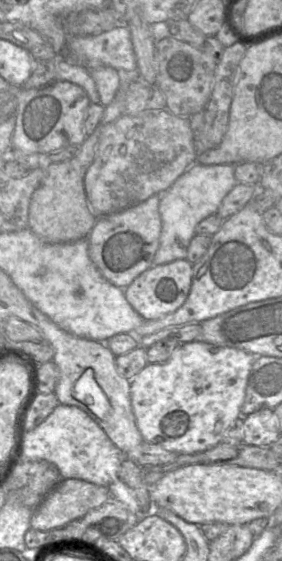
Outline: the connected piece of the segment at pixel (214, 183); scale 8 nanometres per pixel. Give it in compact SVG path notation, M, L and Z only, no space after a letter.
M194 163L173 184L160 195L159 214L162 228L159 247L152 266L186 259L190 241L195 236L196 226L210 215L216 214L224 197L237 184L234 166L230 164L204 165Z

